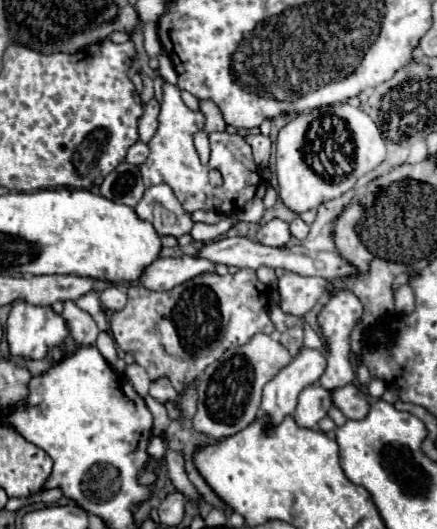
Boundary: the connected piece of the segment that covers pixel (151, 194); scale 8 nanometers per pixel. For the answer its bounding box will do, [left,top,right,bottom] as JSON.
[134,183,194,237]

